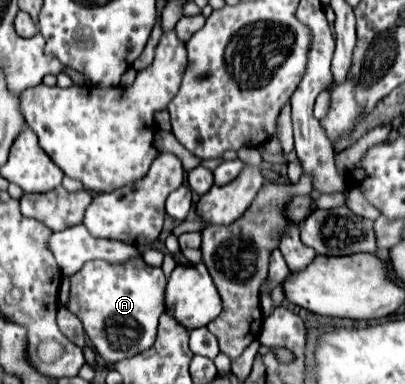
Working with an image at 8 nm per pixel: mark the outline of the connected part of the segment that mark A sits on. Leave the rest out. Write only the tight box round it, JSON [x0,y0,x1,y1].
[68,257,166,363]

